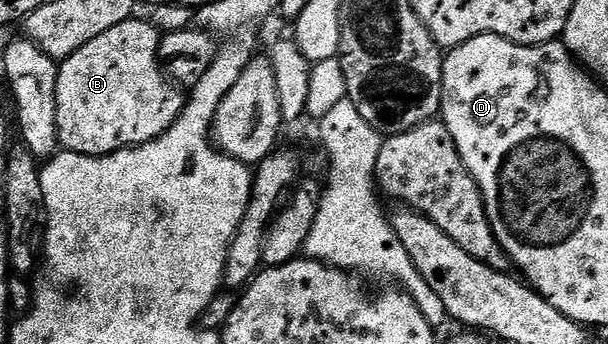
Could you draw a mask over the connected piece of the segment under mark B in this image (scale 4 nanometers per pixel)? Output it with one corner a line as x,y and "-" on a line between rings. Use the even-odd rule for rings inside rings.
135,16
124,24
116,24
116,28
108,28
108,32
96,36
96,40
88,40
84,48
72,52
58,67
58,79
56,80
56,132
58,133
58,145
63,151
72,154
83,154
89,158
99,158
105,154
114,154
117,150
126,150
130,146
139,146
145,142
151,142
160,137
181,115
184,105
184,94
175,83
171,82
162,73
162,65
158,63
158,40
160,32
154,26
153,21
141,22
141,17

